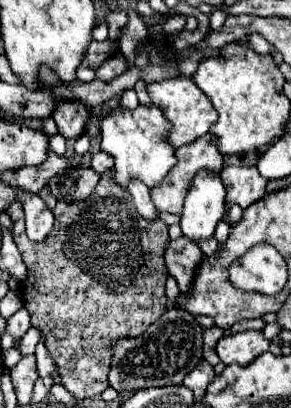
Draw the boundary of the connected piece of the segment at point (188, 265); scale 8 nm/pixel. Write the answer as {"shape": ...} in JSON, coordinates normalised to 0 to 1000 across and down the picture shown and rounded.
{"shape":[[[612,581],[577,596],[570,620],[570,659],[605,684],[612,703],[639,718],[667,689],[667,659],[694,640],[694,615],[667,591],[639,591],[639,581]]]}

